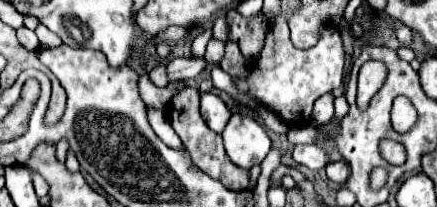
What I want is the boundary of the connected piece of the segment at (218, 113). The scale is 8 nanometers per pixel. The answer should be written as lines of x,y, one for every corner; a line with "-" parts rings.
212,92
208,94
200,94
200,114
204,118
204,122
214,130
214,132
222,132
228,118
230,118
230,110
224,104
224,100

